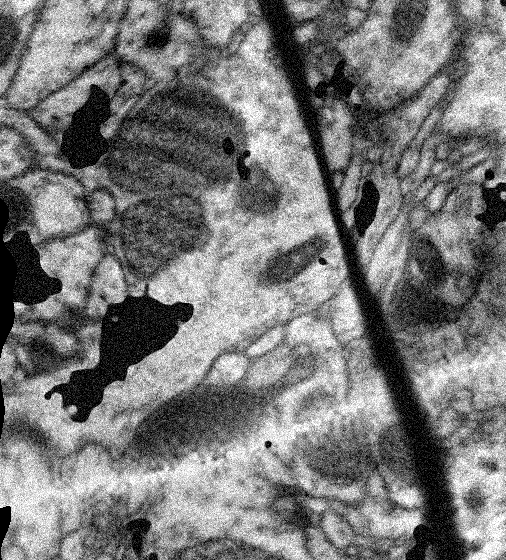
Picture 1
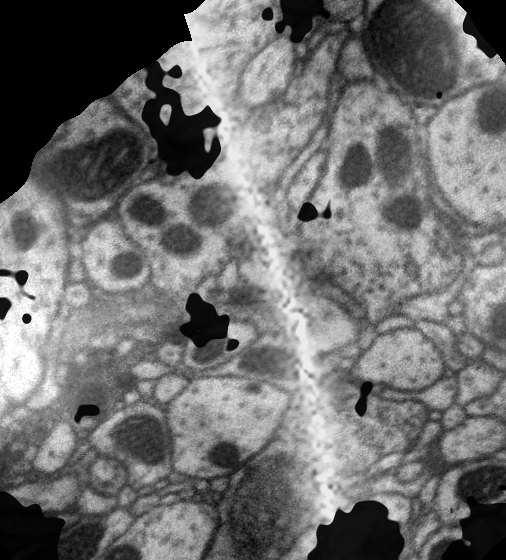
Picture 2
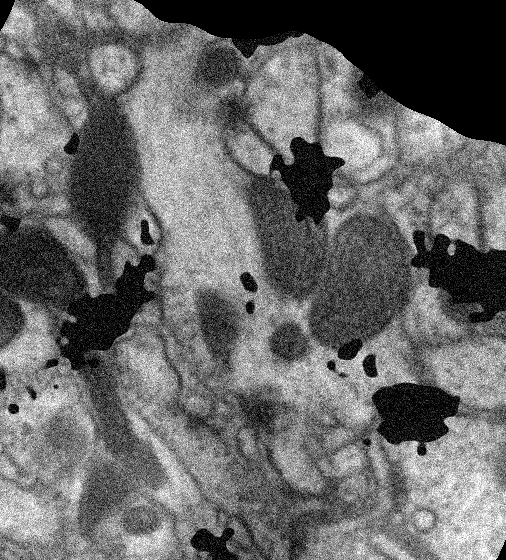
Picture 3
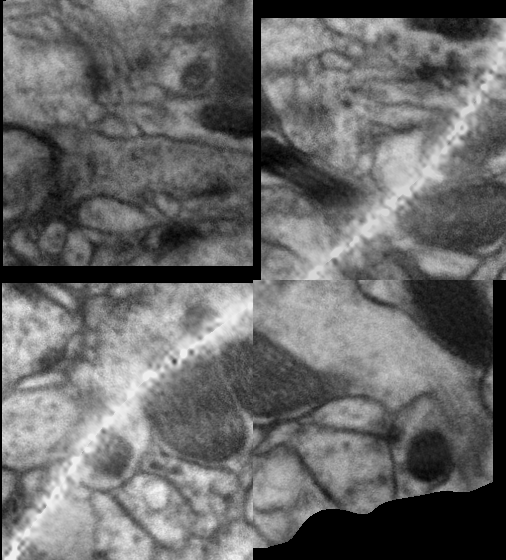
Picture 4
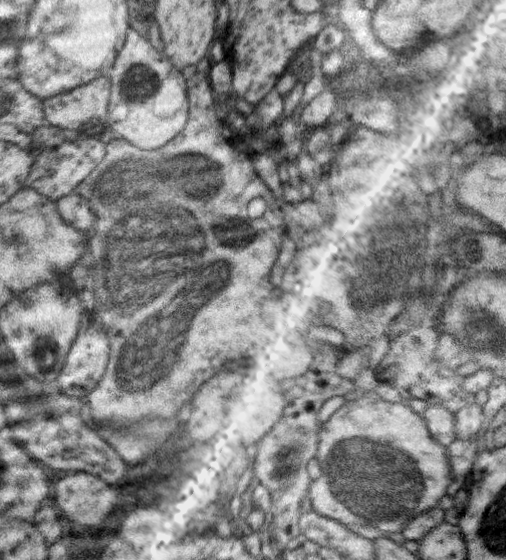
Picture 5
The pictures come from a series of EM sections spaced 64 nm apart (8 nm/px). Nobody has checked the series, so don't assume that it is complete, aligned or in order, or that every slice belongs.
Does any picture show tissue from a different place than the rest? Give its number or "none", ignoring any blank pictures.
2

